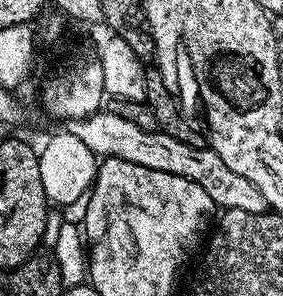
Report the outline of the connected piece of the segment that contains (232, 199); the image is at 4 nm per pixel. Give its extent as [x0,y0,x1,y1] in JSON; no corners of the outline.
[68,109,267,213]

